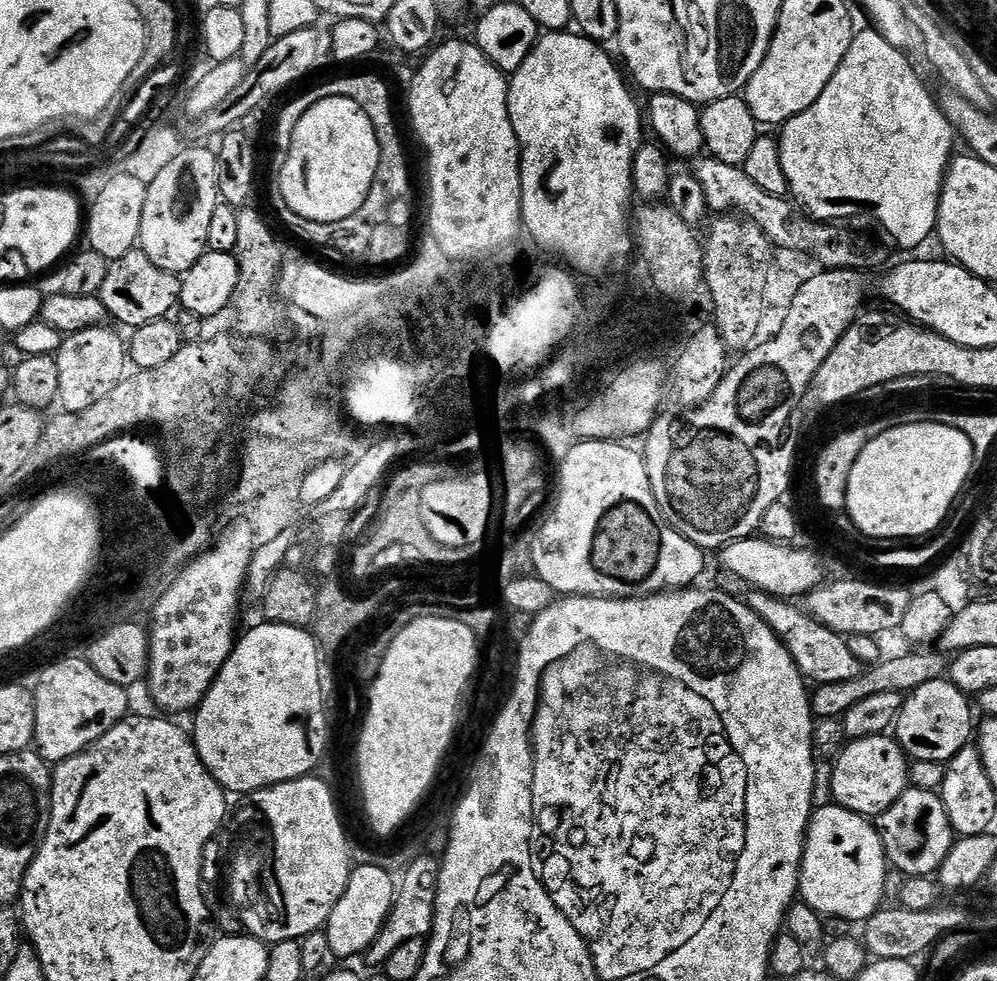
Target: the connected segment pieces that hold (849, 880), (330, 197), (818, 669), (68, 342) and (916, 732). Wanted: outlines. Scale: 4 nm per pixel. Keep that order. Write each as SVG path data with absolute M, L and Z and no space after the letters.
M833 802L825 808L817 808L812 813L812 823L808 825L808 836L804 840L804 857L800 867L800 887L798 896L809 908L821 917L842 918L853 922L866 922L885 903L883 887L890 869L888 855L884 853L882 838L876 825L869 817L859 816L841 808Z
M332 96L308 105L308 109L294 126L292 135L287 137L286 144L288 153L280 168L280 196L284 199L283 207L287 211L310 222L318 222L321 226L339 226L342 218L350 218L350 214L354 214L354 210L358 210L362 207L362 202L366 202L366 194L370 194L374 174L378 174L381 142L370 115L357 101L352 101L349 97Z
M760 594L755 598L756 612L772 627L774 634L786 646L805 681L816 686L840 683L854 679L862 672L862 663L850 652L847 639L839 636L834 630L822 626L813 616L809 616L803 607L795 608L792 605L795 603L767 594Z
M108 326L87 328L63 337L55 359L58 366L58 404L65 413L89 409L110 394L117 383L125 378L126 344Z
M951 679L926 682L907 693L894 723L894 739L913 761L938 762L947 765L974 736L969 697L952 685Z

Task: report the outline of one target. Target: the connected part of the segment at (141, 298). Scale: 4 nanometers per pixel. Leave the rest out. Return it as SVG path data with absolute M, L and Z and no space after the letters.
M133 250L109 263L106 282L102 282L99 298L111 319L113 316L118 323L129 324L129 329L135 330L146 322L165 319L169 315L168 311L173 307L172 312L179 305L180 282L181 277L177 273L154 266L144 252Z

